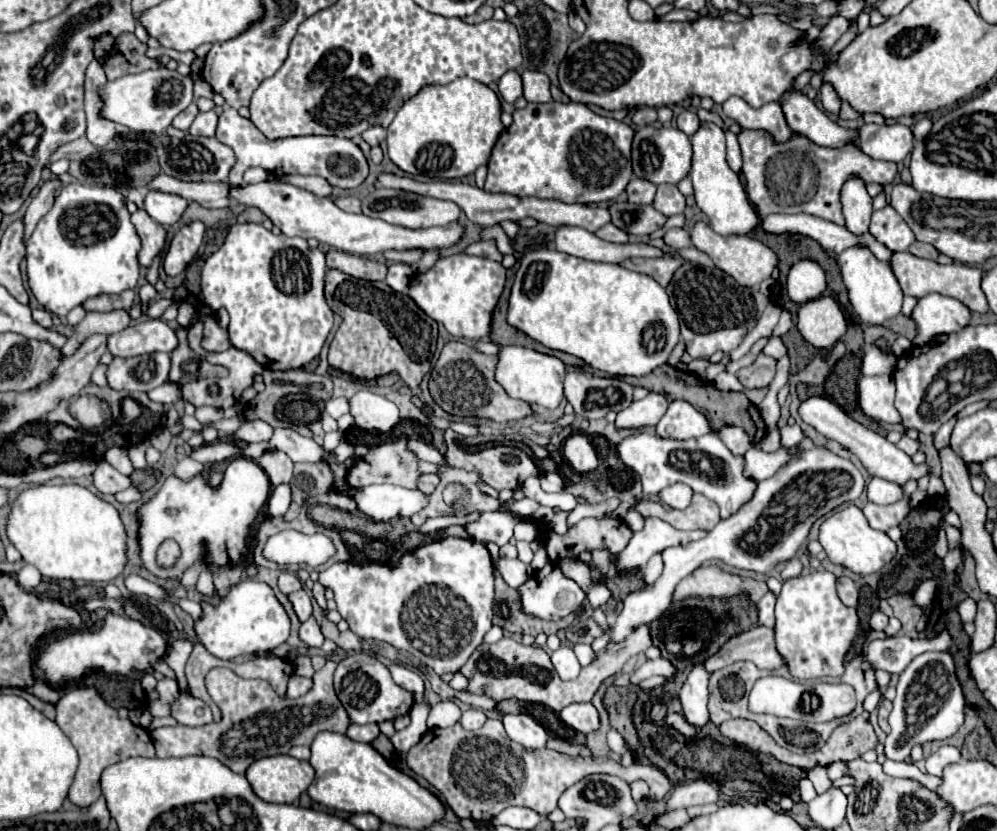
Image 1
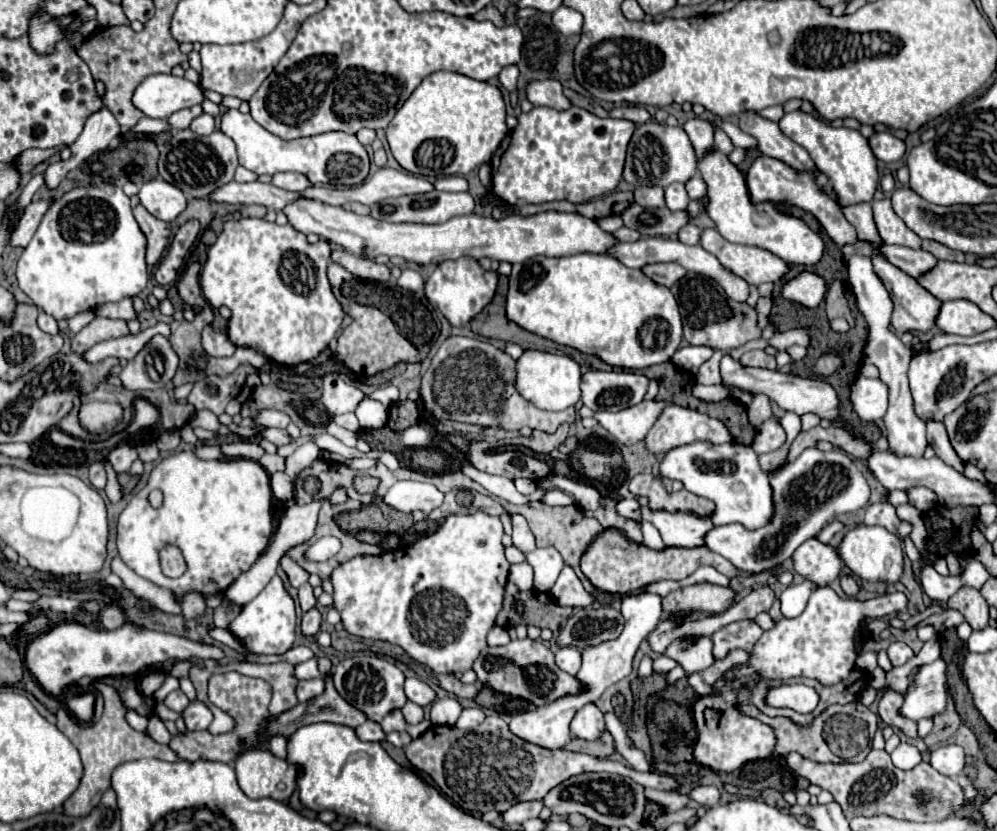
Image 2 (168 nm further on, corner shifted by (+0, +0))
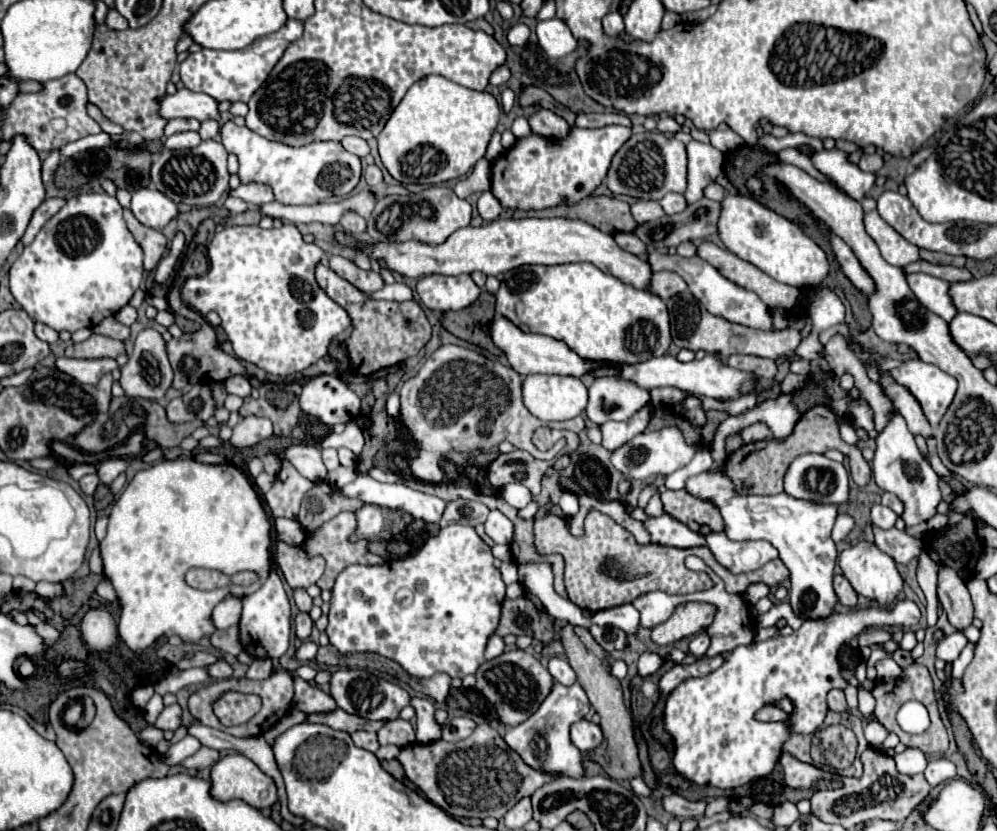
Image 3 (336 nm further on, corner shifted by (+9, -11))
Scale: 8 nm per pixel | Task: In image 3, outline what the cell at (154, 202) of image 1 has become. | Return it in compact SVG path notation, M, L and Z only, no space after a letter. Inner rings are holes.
M138 189L132 195L132 213L134 217L144 223L146 227L158 229L162 231L176 215L178 215L178 207L174 205L172 199L168 199L166 195L162 195L156 189Z

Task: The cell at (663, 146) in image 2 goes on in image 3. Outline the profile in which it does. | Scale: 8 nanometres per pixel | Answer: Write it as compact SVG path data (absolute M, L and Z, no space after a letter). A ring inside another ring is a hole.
M644 131L632 135L614 155L606 175L606 185L616 195L634 199L662 199L666 193L686 191L686 149L678 139L660 131Z

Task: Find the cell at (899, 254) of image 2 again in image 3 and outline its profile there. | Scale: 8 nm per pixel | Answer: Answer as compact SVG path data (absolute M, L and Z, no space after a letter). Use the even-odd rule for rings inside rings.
M906 273L906 281L914 295L920 299L920 303L924 303L930 311L934 311L946 321L950 321L956 315L956 309L948 297L950 285L946 281L926 273Z

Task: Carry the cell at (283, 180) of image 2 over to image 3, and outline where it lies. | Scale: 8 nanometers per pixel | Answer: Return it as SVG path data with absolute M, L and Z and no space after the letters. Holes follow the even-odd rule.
M250 183L250 185L240 185L238 189L230 191L230 195L244 199L246 203L250 203L252 207L262 205L262 203L270 203L274 201L274 191L268 185L260 185L260 183Z

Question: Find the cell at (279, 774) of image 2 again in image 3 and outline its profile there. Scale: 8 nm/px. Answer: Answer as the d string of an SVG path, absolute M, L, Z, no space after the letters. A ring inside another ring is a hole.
M238 753L222 757L212 767L212 797L218 801L242 799L256 809L266 809L278 801L278 789L272 777Z

